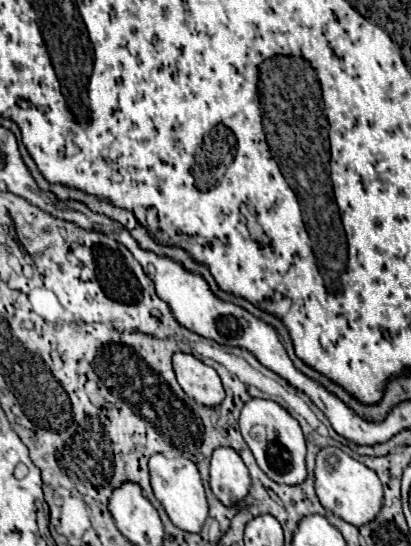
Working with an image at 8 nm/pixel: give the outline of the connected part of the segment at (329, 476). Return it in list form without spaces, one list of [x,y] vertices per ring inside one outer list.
[[[332,446],[322,448],[316,456],[314,474],[316,474],[316,494],[318,494],[320,504],[328,512],[346,520],[348,524],[364,526],[364,524],[372,522],[376,518],[376,514],[380,512],[380,508],[384,504],[384,494],[382,494],[382,484],[380,484],[376,472],[366,468],[362,462],[350,458],[340,448],[332,448]]]

